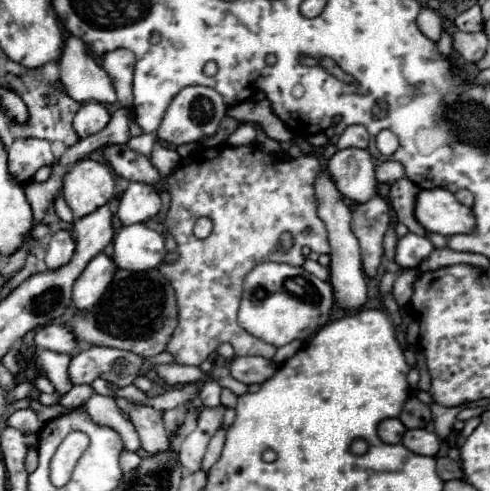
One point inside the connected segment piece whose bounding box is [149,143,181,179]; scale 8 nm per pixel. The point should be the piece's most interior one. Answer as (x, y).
(165, 159)

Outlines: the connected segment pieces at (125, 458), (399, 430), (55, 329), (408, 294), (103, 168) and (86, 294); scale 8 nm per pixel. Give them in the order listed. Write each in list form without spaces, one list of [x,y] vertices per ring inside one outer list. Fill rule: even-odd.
[[[123,449],[121,455],[119,455],[119,463],[121,463],[123,471],[133,471],[141,463],[141,457],[137,453],[133,453],[133,451]]]
[[[385,419],[379,423],[377,433],[385,443],[401,443],[401,435],[405,433],[405,425],[399,419]]]
[[[45,325],[35,329],[35,345],[37,349],[51,349],[59,353],[77,355],[79,343],[75,341],[73,333],[69,333],[63,325]]]
[[[403,269],[401,271],[401,275],[397,277],[395,287],[393,287],[393,297],[398,305],[409,303],[409,299],[413,297],[413,287],[415,287],[417,277],[419,277],[419,269]]]
[[[79,159],[63,177],[63,197],[75,219],[93,213],[115,193],[113,171],[103,161]]]
[[[99,253],[97,257],[93,257],[85,267],[85,271],[79,275],[79,279],[75,281],[75,287],[73,287],[75,307],[79,309],[93,307],[105,293],[115,271],[117,271],[117,265],[109,255]]]

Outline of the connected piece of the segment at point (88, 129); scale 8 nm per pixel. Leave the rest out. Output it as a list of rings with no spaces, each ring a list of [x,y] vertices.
[[[89,101],[85,103],[77,115],[75,115],[75,121],[73,121],[73,127],[77,131],[77,135],[81,139],[93,135],[93,133],[99,133],[107,123],[109,123],[111,115],[109,111],[105,109],[103,103],[97,103],[97,101]]]

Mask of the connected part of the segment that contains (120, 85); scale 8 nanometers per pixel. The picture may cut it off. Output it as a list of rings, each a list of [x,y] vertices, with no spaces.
[[[115,49],[103,57],[101,67],[113,79],[113,87],[117,93],[117,101],[131,109],[133,105],[133,69],[135,69],[135,55],[129,49]]]

